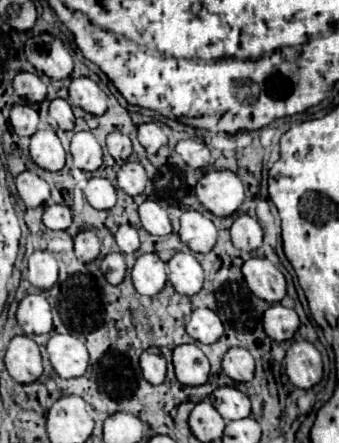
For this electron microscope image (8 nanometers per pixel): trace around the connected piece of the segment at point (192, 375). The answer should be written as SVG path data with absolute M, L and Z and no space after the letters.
M194 343L178 345L174 349L172 363L176 369L176 377L182 385L198 387L198 385L204 385L208 381L210 363L198 345L194 345Z

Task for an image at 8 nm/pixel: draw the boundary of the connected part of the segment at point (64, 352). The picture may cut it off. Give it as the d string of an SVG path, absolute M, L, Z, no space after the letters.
M54 335L46 345L50 363L62 379L84 375L88 367L88 349L74 335Z

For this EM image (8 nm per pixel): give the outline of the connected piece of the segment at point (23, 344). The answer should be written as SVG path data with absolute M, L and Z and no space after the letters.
M14 337L6 349L6 369L18 383L34 383L42 375L42 357L38 345L28 337Z

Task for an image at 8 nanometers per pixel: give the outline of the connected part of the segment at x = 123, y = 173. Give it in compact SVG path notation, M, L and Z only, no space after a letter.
M126 161L120 167L118 177L116 177L118 189L122 189L130 197L140 195L144 191L144 187L146 187L146 181L148 181L148 175L146 175L144 167L140 163L132 163L132 161Z

